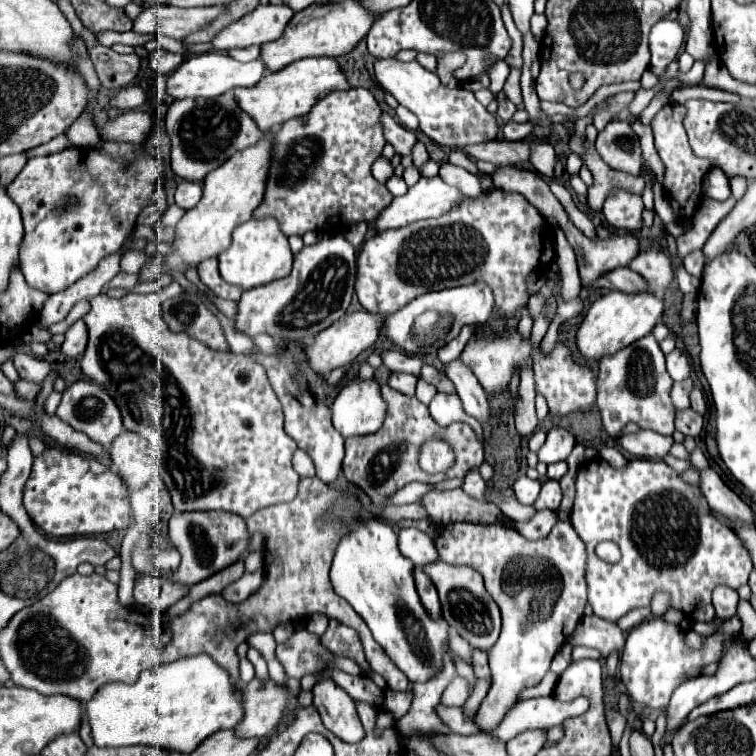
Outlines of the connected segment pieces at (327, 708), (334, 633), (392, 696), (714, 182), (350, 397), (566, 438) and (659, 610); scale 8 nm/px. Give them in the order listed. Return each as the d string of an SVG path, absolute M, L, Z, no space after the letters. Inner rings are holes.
M323 671L313 673L319 683L313 687L313 705L321 713L325 727L345 743L363 739L363 725L355 711L355 701Z
M335 619L329 621L327 630L321 635L321 645L329 647L329 651L333 655L355 659L361 667L367 667L357 631L353 631L352 628L339 623Z
M387 689L385 691L385 697L383 697L383 705L387 711L393 713L395 719L403 717L411 705L411 691L393 691L393 689Z
M713 167L705 179L703 179L703 191L707 197L711 199L717 199L717 201L725 201L731 197L731 189L729 189L729 179L727 175L719 169L719 167Z
M369 379L369 381L353 381L345 385L341 393L335 397L331 411L333 411L333 425L343 437L369 435L369 433L379 431L385 419L385 403L379 393L379 383L375 379Z
M553 427L547 433L547 441L537 451L539 461L543 461L547 465L549 463L557 463L557 461L565 461L569 457L569 453L571 453L573 445L575 445L575 439L573 439L573 435L567 429Z
M659 591L659 593L656 593L654 598L655 599L651 604L651 610L653 615L663 615L665 611L668 611L671 608L669 596L663 593L663 591Z

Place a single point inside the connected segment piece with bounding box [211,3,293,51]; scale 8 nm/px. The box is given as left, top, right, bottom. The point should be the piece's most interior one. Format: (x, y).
(266, 23)

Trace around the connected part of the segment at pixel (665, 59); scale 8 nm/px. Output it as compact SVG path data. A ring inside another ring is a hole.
M659 21L649 35L649 49L651 49L651 71L661 75L683 45L683 27L677 21Z

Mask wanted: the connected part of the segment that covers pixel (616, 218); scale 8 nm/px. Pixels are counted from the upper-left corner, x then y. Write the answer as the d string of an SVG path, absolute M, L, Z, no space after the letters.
M621 187L615 189L603 203L603 215L609 221L609 225L629 233L637 233L643 227L641 211L643 211L641 195L629 193Z

